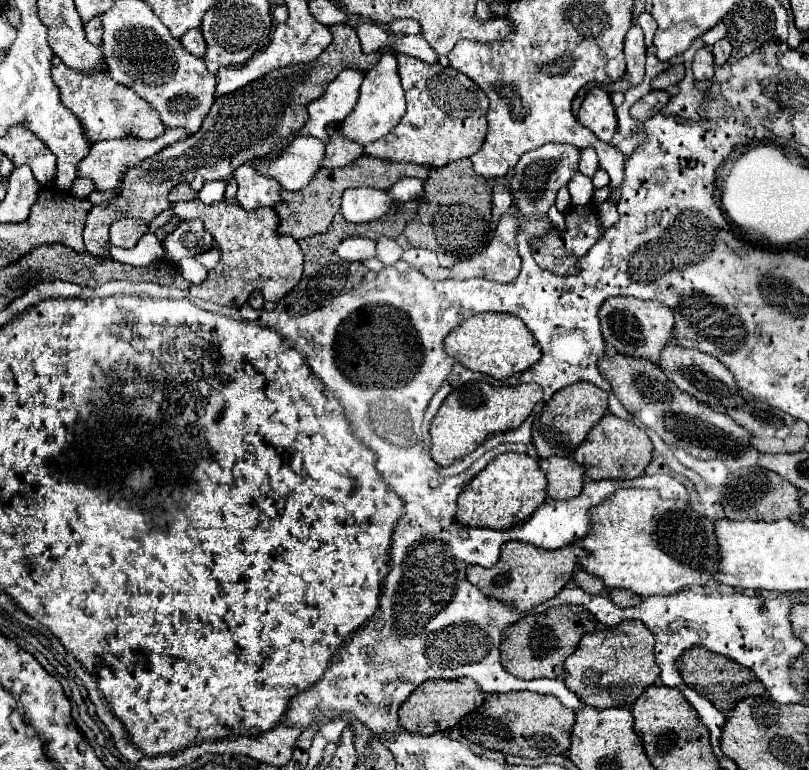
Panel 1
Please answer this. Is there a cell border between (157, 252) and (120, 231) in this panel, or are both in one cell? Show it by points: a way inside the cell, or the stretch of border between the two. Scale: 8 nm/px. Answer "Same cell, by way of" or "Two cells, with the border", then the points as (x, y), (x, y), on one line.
Two cells, with the border (110, 245), (126, 249), (133, 248), (133, 246), (135, 246), (135, 244), (143, 237), (143, 234), (145, 234), (148, 227)

